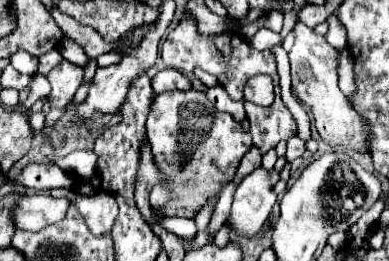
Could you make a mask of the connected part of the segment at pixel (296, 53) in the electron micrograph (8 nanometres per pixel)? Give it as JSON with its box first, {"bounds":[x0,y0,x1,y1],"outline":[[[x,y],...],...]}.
{"bounds":[290,21,368,149],"outline":[[[296,21],[294,23],[294,47],[290,49],[290,65],[292,65],[292,93],[312,107],[316,129],[322,139],[332,147],[344,149],[368,149],[368,131],[358,113],[352,111],[348,97],[338,89],[338,73],[336,73],[336,51],[328,45],[326,37],[316,37],[310,27]]]}

